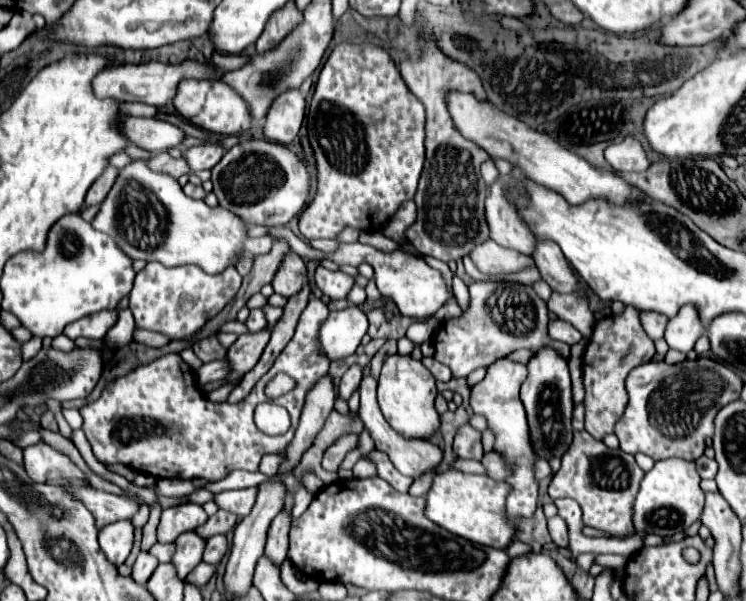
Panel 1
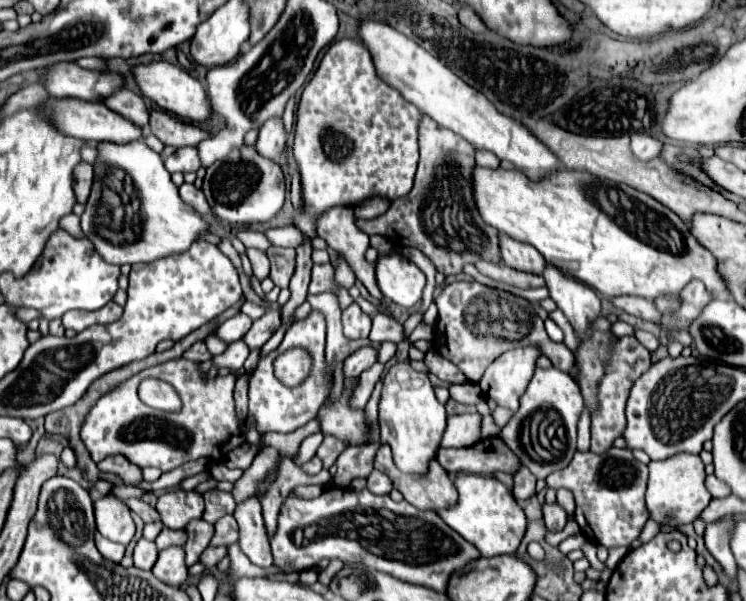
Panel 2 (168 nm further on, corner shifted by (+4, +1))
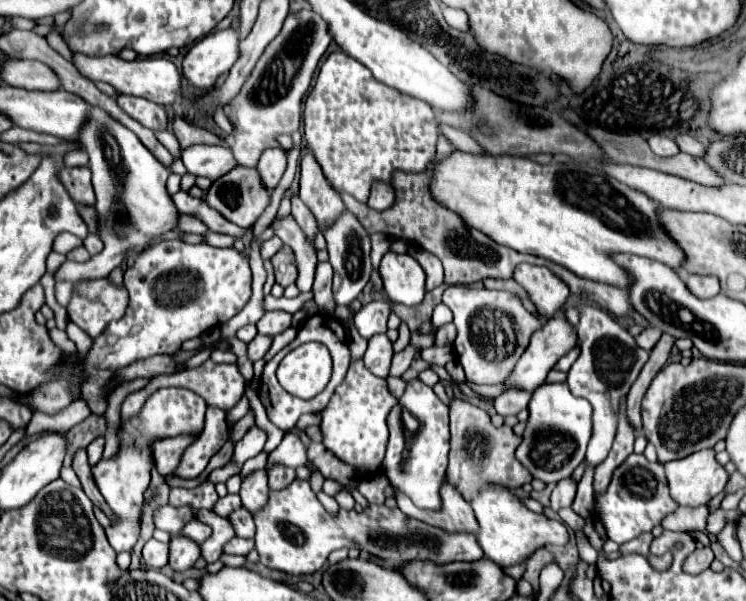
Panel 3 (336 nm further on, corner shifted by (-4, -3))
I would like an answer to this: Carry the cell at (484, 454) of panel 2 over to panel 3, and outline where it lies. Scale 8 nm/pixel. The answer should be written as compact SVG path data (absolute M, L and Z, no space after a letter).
M453 398L449 404L451 410L451 452L449 452L449 468L447 480L449 484L471 502L477 492L481 492L487 484L499 484L505 488L519 488L531 482L531 474L521 462L515 458L515 450L521 444L521 436L513 434L509 426L493 426L489 414L473 406L471 402Z

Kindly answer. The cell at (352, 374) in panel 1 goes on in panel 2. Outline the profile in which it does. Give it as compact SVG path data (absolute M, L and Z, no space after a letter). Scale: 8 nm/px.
M359 348L357 352L353 352L345 364L343 364L343 378L355 378L359 376L363 370L367 370L369 366L373 366L377 362L377 350L375 348Z

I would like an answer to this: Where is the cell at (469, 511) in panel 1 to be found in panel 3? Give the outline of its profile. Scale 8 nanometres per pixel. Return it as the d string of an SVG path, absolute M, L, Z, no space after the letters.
M487 486L483 488L471 502L477 522L479 522L479 534L477 542L483 548L485 556L499 564L501 568L521 564L529 556L533 556L535 550L547 546L547 544L557 544L565 546L569 542L569 532L563 522L547 518L545 514L535 514L531 512L521 498L517 498L513 492L509 492L503 486Z

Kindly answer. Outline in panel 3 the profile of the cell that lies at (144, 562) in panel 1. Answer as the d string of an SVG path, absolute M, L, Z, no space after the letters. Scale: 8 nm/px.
M151 538L143 546L143 558L145 558L147 566L151 566L151 568L165 566L167 564L167 552L169 552L169 546L163 542L157 542L155 538Z

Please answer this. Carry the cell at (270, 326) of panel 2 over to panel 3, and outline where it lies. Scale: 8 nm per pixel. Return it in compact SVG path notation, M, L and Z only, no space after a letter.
M281 310L265 312L265 316L257 322L257 330L259 330L259 334L275 336L275 334L279 334L291 326L291 318L293 316L289 312L281 312Z

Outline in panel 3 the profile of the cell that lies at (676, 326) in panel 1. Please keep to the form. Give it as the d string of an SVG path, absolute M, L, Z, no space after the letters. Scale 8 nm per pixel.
M691 274L687 276L685 284L697 298L713 298L719 294L719 280L717 276L711 276L711 274L705 274L705 276Z

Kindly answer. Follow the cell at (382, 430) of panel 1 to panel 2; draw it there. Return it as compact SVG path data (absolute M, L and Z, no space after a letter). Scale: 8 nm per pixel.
M381 444L375 454L373 468L387 474L405 500L421 510L451 508L457 502L457 490L453 488L451 478L437 462L437 458L429 462L425 474L403 474L393 462L389 444Z

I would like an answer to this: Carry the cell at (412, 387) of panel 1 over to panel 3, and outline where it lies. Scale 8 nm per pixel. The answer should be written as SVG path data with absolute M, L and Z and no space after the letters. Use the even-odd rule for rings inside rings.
M415 378L409 382L405 394L399 398L399 404L391 410L387 424L389 424L389 442L383 460L383 474L399 492L409 496L417 508L439 510L441 508L439 490L445 482L447 454L449 454L449 408L435 396L431 386ZM405 408L409 414L413 414L419 420L419 430L407 442L405 442L405 424L403 424Z

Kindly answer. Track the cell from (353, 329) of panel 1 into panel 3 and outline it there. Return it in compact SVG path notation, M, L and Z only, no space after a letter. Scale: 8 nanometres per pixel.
M373 300L355 314L355 326L357 326L359 334L369 340L373 334L387 332L389 314L391 314L391 302Z

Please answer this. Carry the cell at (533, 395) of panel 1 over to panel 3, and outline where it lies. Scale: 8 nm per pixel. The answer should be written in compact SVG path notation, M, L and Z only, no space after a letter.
M543 384L533 392L529 402L529 420L523 442L517 448L517 460L533 472L573 472L585 458L591 438L591 404L571 394L567 384Z

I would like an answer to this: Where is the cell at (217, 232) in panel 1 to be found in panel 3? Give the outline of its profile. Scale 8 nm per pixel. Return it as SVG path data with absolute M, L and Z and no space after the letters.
M89 106L89 120L85 120L81 126L79 142L89 154L93 188L97 194L95 208L99 214L99 238L103 240L105 248L83 264L65 260L55 272L57 282L105 278L113 268L121 266L125 258L133 258L137 252L147 248L155 236L173 230L177 224L177 210L165 190L169 170L155 160L155 156L131 130L127 130L127 126L111 118L99 106Z

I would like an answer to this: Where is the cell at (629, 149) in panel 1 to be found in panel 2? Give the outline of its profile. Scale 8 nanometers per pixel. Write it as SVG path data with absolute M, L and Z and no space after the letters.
M633 134L631 136L631 152L637 160L641 162L647 162L647 160L653 160L655 156L659 156L663 144L651 136L645 136L645 134Z

